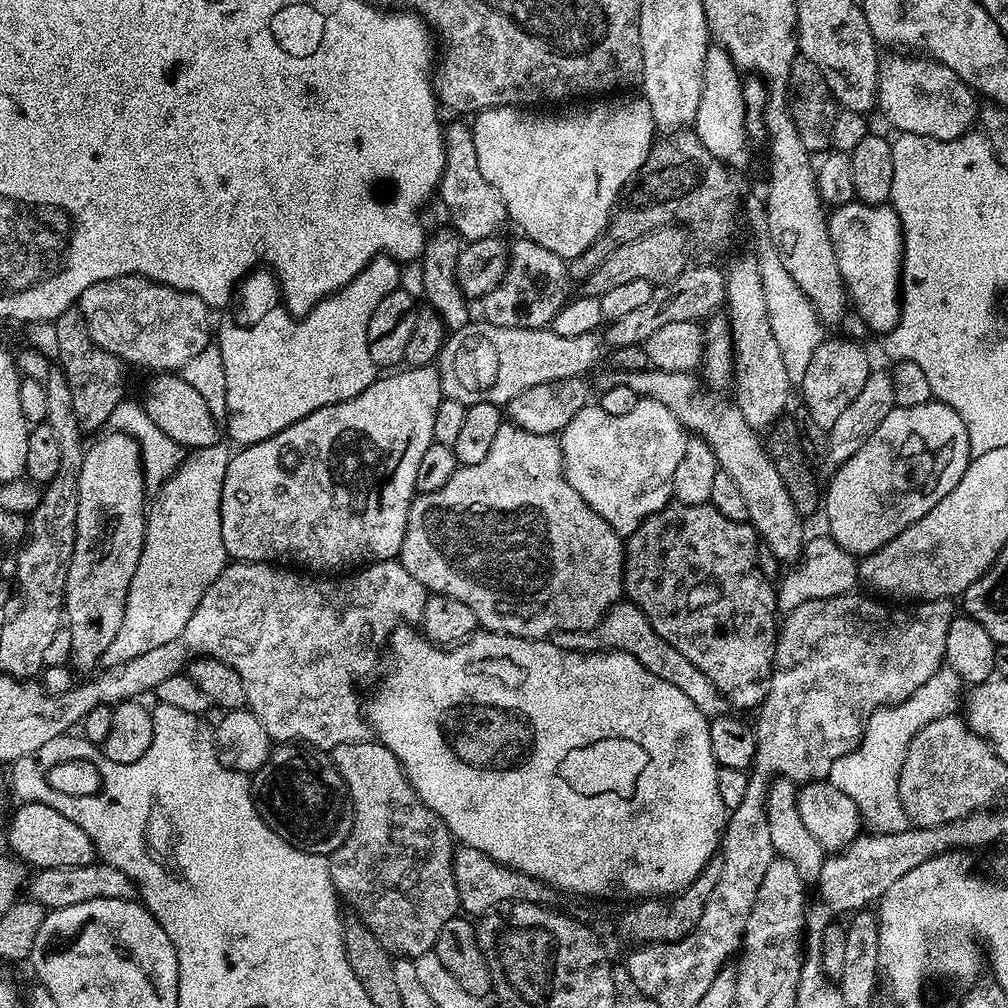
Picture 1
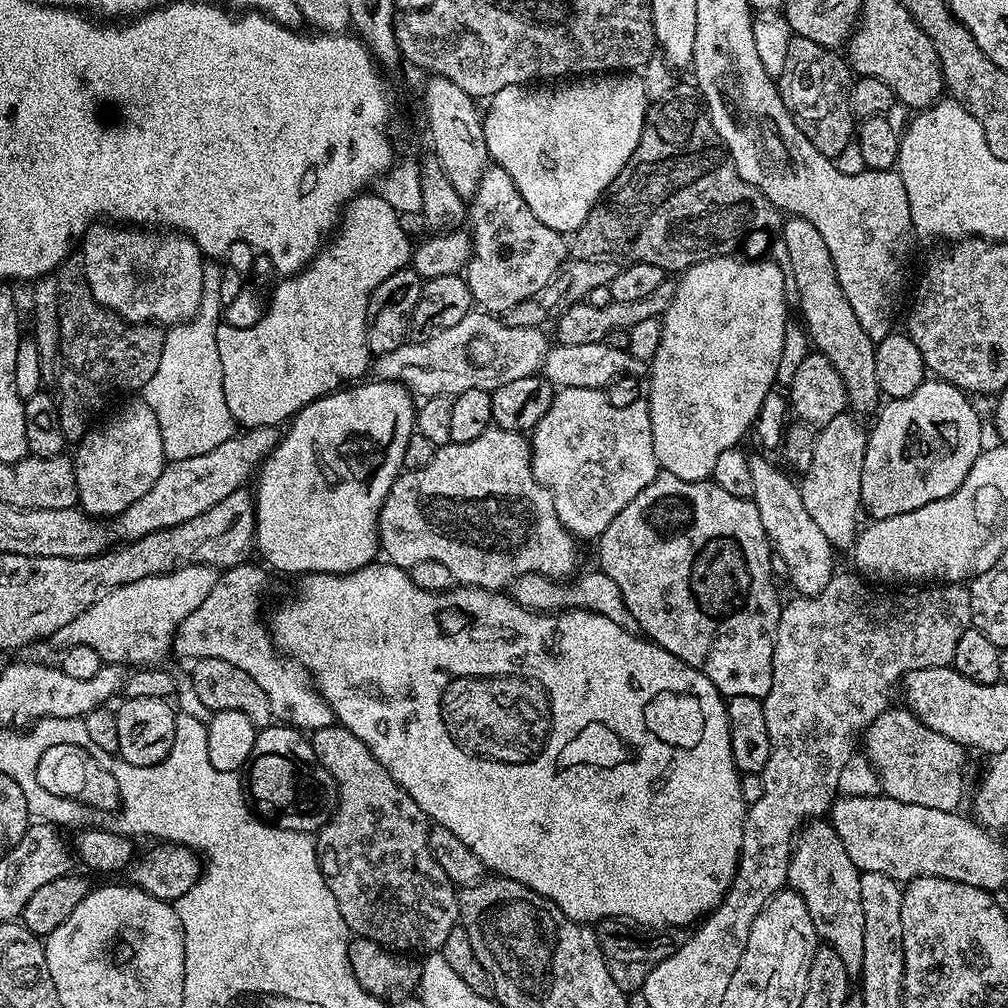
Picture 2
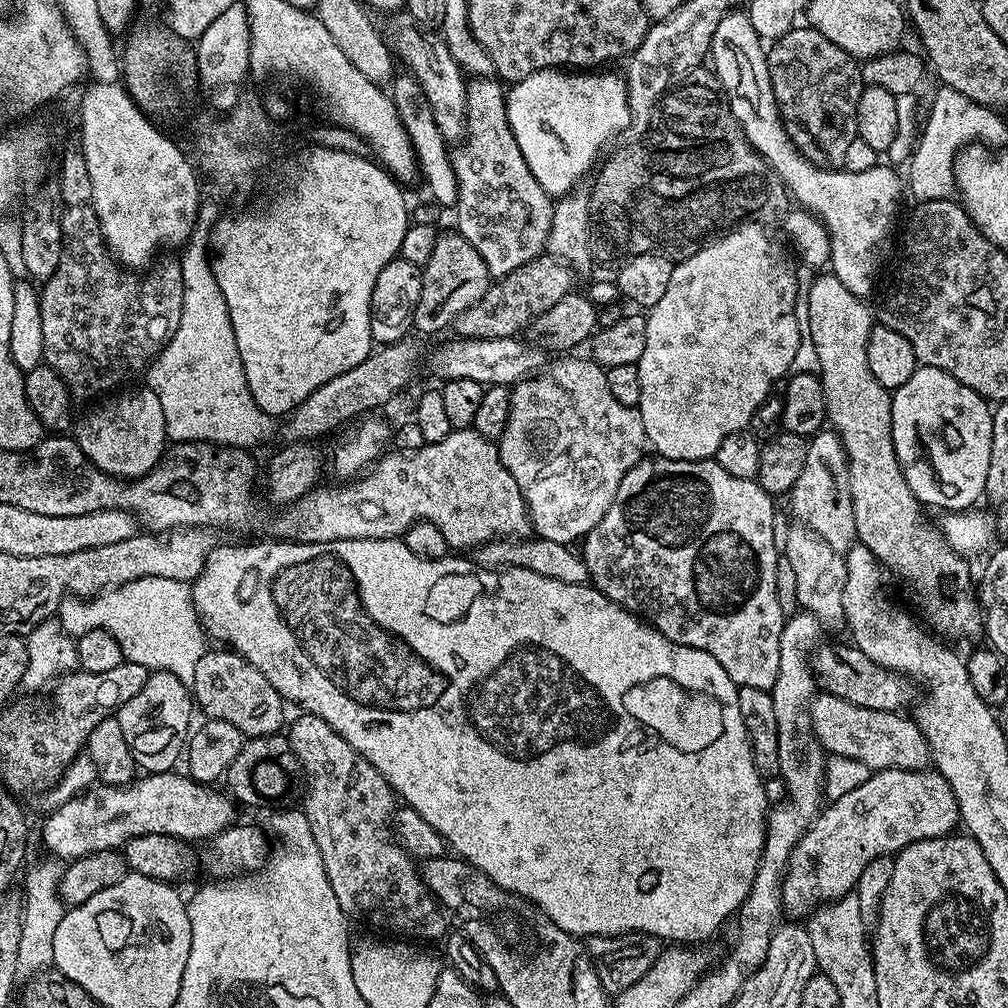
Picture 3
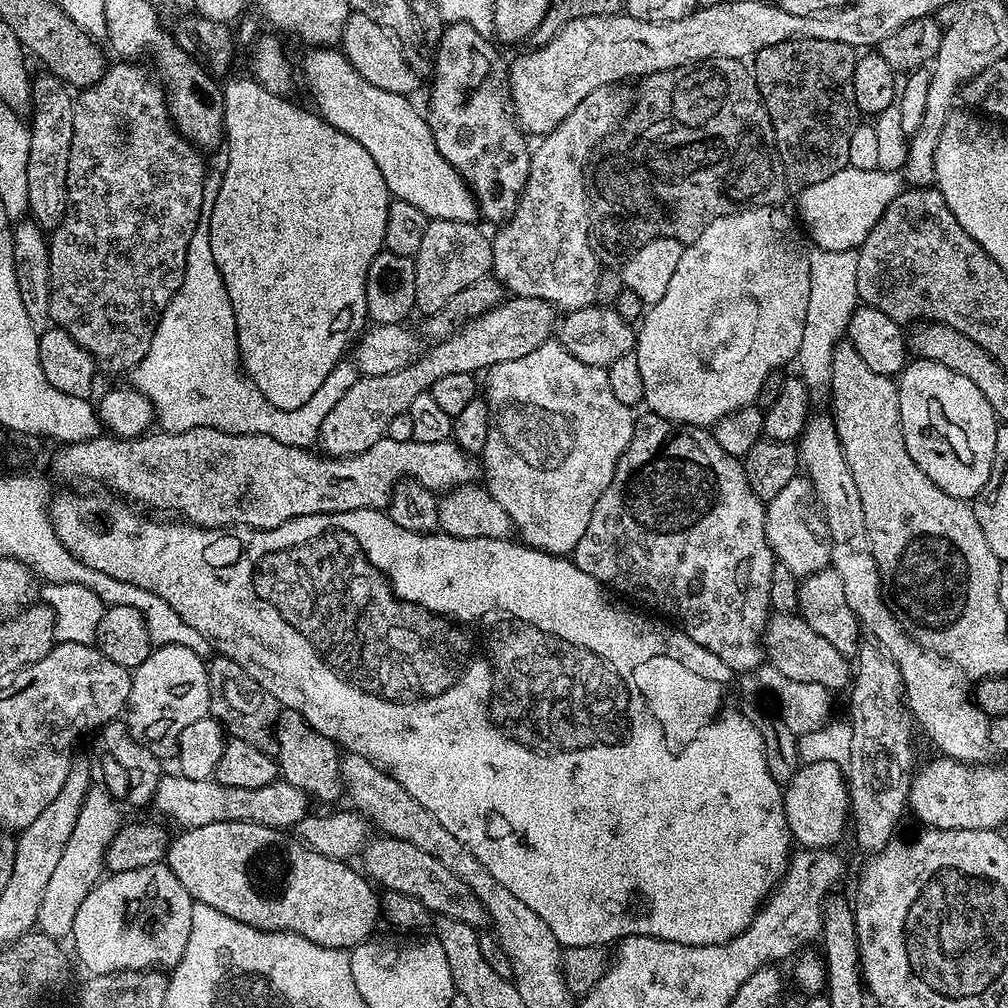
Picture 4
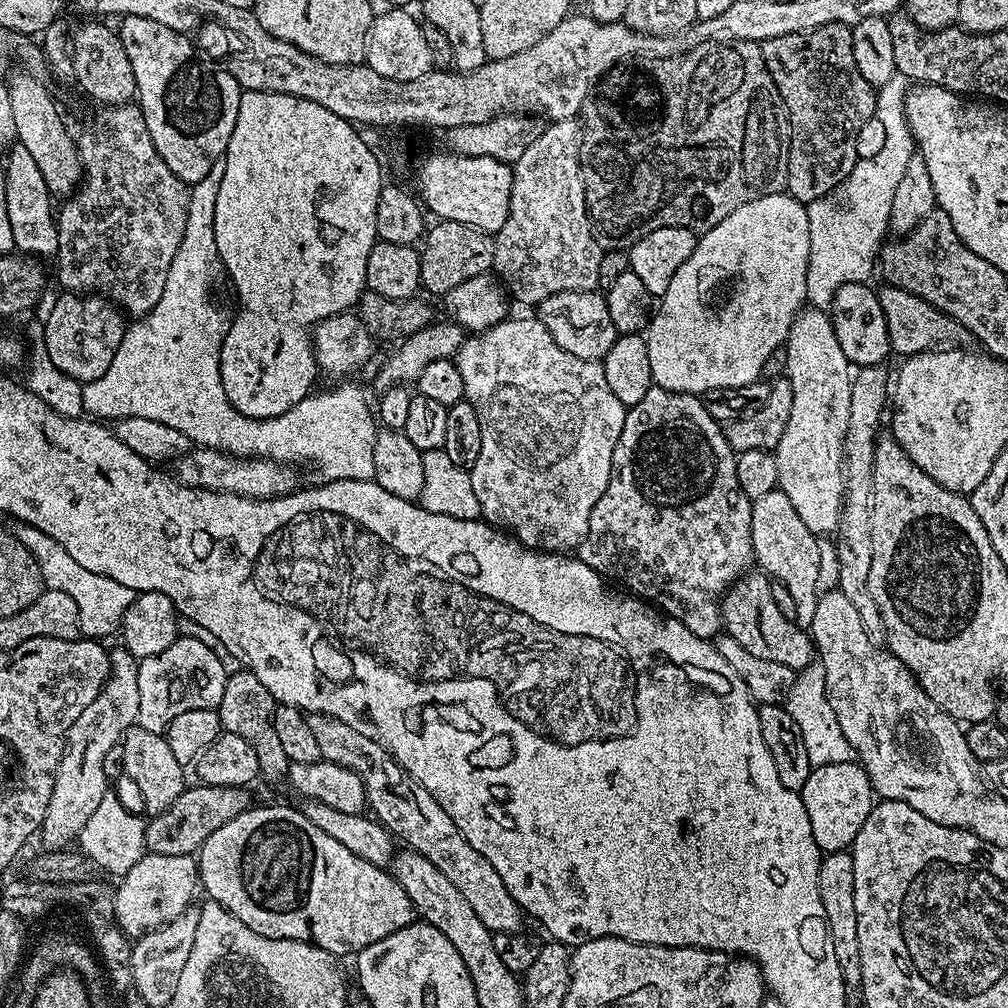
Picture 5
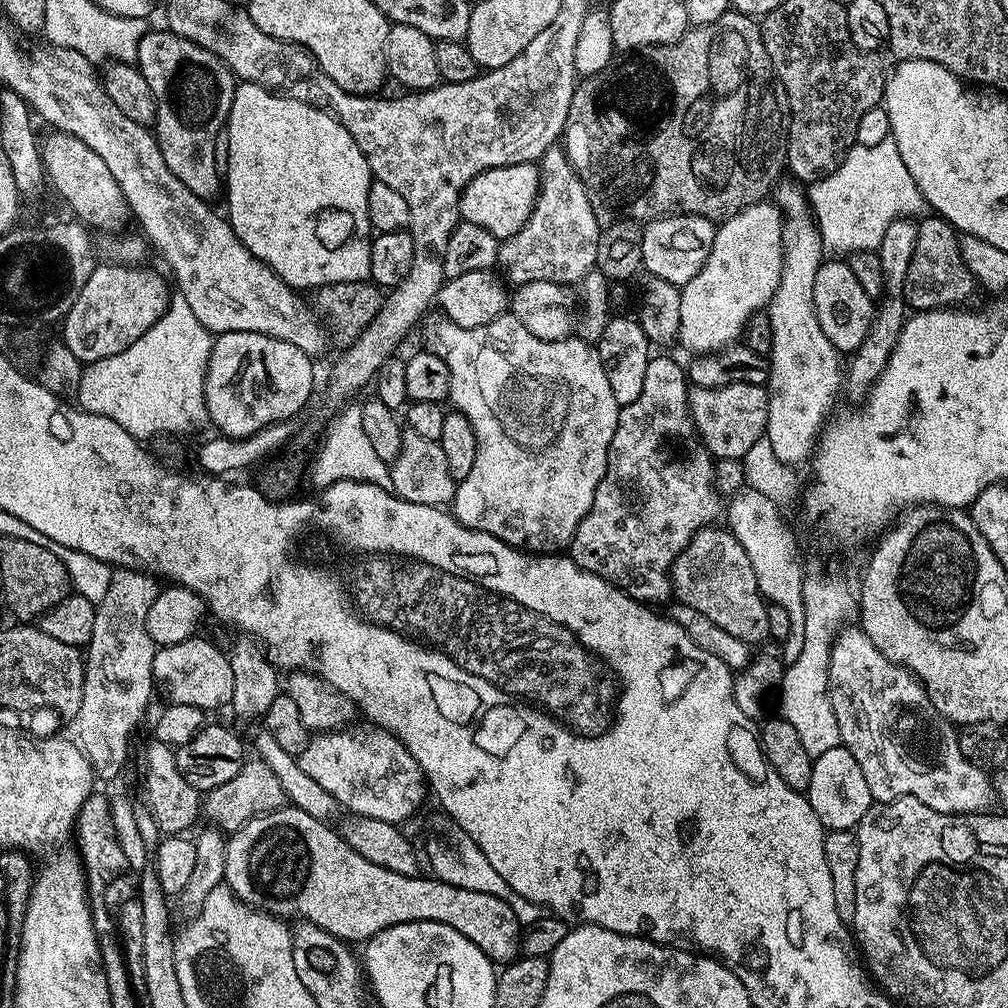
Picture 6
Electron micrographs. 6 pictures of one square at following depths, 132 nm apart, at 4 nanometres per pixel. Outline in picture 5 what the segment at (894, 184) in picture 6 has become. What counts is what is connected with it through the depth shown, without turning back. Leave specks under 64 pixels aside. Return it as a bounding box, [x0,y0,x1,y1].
[806,71,914,310]

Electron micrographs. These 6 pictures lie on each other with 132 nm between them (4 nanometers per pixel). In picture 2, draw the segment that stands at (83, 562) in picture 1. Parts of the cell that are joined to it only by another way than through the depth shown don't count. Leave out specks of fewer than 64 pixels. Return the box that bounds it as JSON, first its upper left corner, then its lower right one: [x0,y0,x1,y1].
[74,399,166,518]

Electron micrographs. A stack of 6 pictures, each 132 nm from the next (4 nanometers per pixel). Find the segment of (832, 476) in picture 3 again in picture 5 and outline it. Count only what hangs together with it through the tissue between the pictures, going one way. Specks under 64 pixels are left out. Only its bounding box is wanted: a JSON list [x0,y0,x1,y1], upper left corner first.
[750,490,821,630]

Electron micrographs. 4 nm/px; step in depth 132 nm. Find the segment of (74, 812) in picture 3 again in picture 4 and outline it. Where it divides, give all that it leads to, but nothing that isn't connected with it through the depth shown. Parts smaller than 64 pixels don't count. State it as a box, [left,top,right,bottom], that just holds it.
[151,774,310,830]

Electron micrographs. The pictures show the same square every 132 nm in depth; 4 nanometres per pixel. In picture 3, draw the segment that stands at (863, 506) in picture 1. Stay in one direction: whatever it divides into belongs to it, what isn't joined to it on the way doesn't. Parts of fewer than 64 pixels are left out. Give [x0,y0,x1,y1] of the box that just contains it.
[892,367,992,512]

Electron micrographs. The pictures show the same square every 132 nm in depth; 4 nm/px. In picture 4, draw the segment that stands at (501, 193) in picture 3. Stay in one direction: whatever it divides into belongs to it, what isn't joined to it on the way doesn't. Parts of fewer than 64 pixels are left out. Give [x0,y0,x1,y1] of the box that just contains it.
[426,24,530,226]

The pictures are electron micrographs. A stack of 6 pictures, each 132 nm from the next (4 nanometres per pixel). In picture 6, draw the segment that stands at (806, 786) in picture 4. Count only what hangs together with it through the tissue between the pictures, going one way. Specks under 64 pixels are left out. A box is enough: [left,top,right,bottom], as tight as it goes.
[806,746,874,832]

